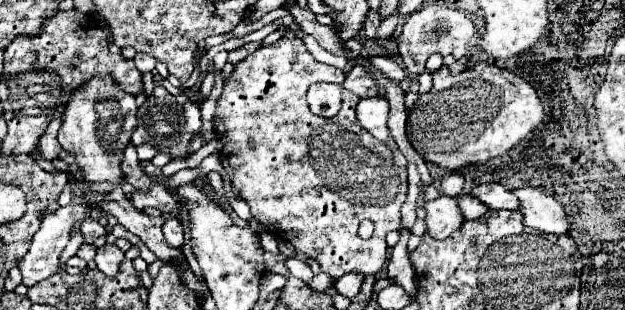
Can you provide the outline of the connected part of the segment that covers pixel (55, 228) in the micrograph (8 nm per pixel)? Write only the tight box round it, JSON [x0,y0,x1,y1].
[17,202,89,288]

